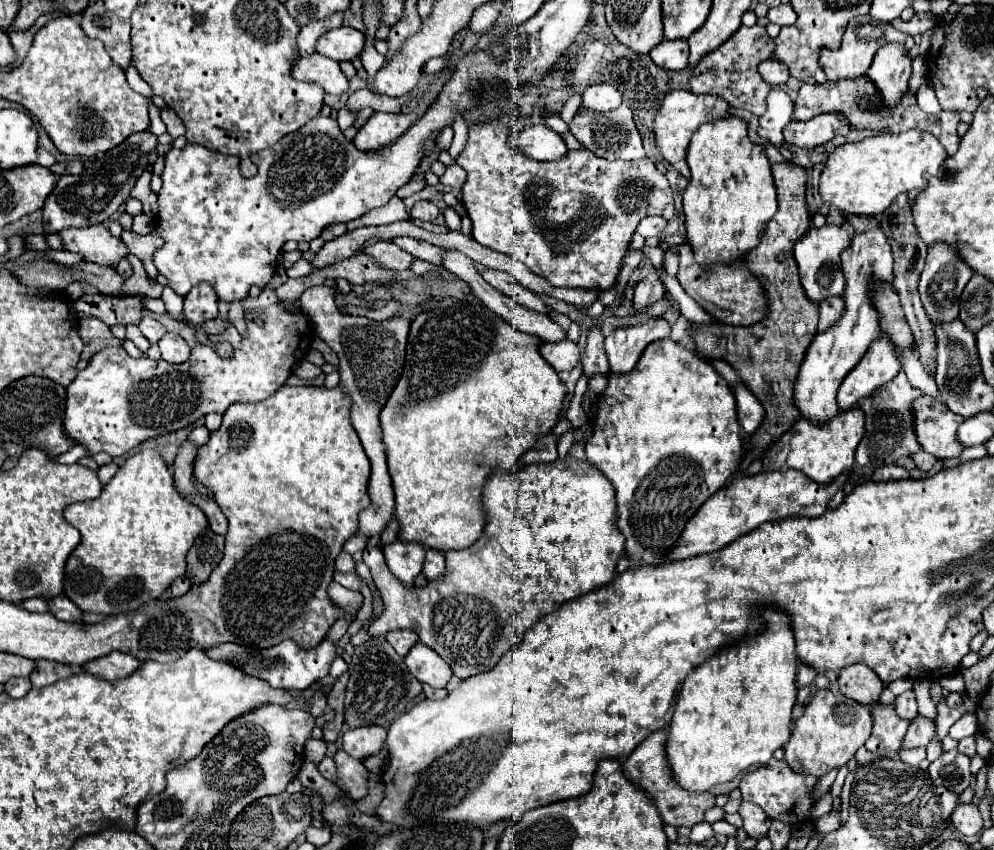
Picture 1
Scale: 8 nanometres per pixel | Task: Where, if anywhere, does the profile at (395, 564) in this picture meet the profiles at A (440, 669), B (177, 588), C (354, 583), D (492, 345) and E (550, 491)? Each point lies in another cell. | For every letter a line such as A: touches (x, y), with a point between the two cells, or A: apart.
A: apart
B: apart
C: apart
D: touches (413, 541)
E: touches (391, 572)

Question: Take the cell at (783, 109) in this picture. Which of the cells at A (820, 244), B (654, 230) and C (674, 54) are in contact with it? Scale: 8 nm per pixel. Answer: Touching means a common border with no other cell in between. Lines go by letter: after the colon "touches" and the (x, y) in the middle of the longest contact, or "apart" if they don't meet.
A: apart
B: apart
C: apart

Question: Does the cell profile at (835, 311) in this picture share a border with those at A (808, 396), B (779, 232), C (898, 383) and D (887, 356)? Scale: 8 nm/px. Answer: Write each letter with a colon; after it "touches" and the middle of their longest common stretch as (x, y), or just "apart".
A: touches (840, 317)
B: touches (818, 318)
C: apart
D: apart

